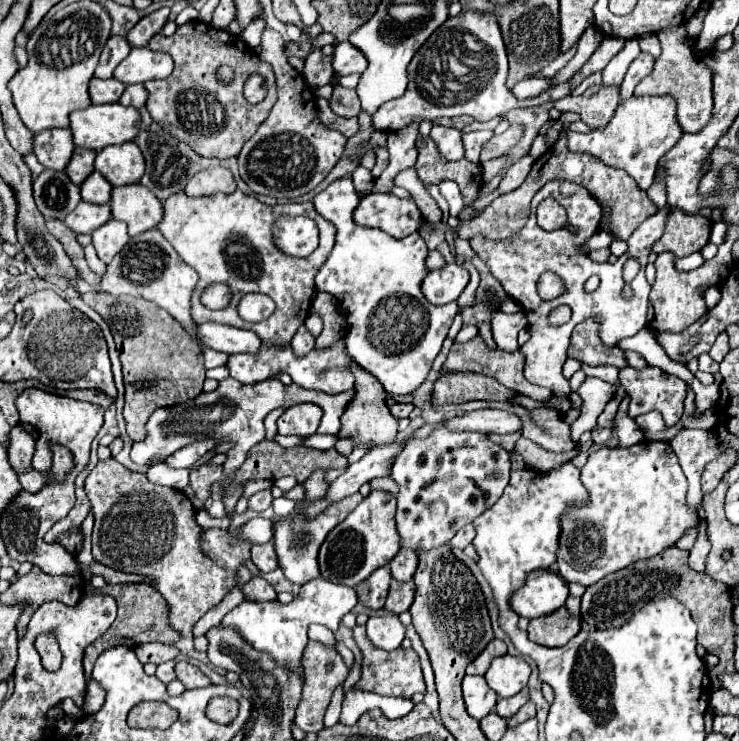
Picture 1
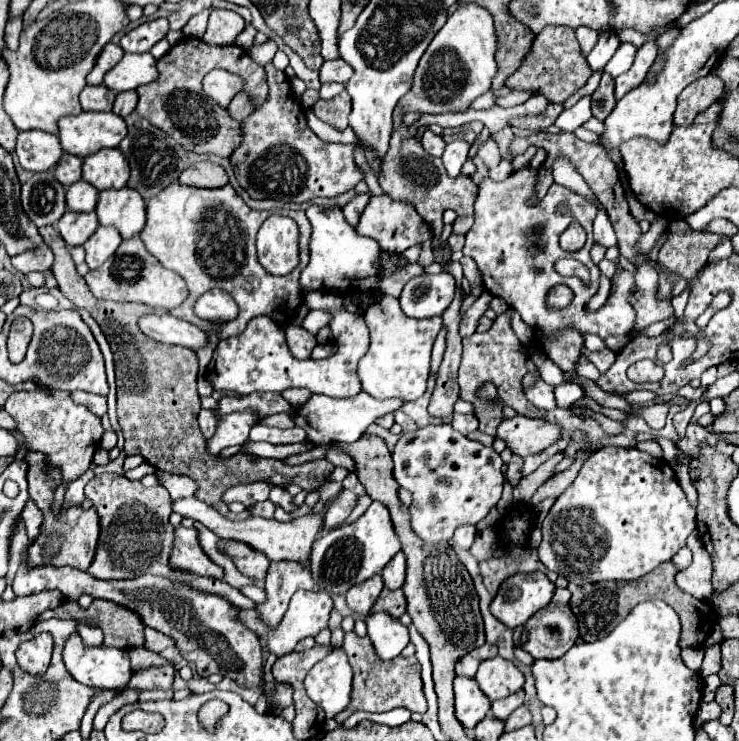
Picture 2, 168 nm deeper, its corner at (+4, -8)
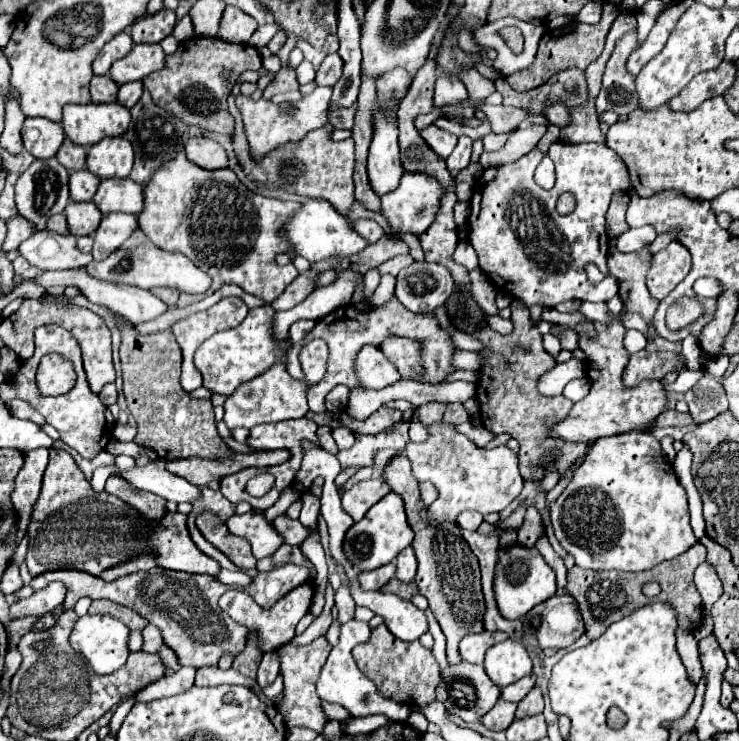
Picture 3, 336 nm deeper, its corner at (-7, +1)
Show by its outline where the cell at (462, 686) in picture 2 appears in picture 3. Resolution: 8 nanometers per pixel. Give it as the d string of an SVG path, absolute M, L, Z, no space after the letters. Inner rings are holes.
M462 662L458 666L448 666L442 672L442 682L436 688L436 700L440 700L452 714L460 716L464 722L478 722L500 698L500 688L488 678L484 666Z

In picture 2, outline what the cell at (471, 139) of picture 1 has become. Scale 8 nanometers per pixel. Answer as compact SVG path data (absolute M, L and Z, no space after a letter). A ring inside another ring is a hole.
M451 141L447 147L445 147L445 153L443 153L443 165L447 169L447 173L451 177L457 177L463 163L467 161L467 153L471 149L471 143L467 141Z

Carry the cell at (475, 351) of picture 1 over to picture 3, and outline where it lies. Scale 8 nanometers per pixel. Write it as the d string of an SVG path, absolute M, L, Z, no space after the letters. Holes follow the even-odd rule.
M512 300L510 304L512 310L512 324L514 332L504 336L494 332L488 326L482 326L480 330L474 332L476 340L482 342L482 350L478 352L482 358L482 368L478 374L476 382L476 398L480 402L480 418L482 424L494 432L502 434L508 432L512 438L520 442L520 474L522 478L540 478L540 474L546 474L550 470L560 470L566 472L568 466L584 454L586 446L584 444L570 444L570 442L558 442L546 436L546 430L564 420L572 408L572 402L564 396L554 396L546 398L536 392L536 380L540 374L550 370L556 360L542 348L542 334L532 326L530 318L530 308L520 302Z

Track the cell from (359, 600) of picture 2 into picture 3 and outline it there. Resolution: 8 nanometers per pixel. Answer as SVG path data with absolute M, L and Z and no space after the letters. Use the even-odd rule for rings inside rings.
M394 562L380 566L372 572L362 572L360 574L360 588L362 590L380 590L392 576L394 576Z

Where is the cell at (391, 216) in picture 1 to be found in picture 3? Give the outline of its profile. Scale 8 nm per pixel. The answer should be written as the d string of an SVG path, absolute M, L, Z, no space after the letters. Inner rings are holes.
M404 172L396 190L392 190L392 194L384 194L380 214L388 220L392 230L396 230L400 234L420 236L432 224L432 220L438 212L438 206L440 206L440 198L442 198L442 186L436 182L436 178L432 178L428 174Z

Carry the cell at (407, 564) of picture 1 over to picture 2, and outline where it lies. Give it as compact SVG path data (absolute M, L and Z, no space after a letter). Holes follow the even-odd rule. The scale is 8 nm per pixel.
M399 551L381 571L387 589L401 589L405 583L405 555Z

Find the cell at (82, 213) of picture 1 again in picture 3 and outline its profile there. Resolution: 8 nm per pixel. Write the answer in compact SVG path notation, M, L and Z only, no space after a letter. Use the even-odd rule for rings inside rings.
M70 202L64 210L68 218L68 228L74 236L92 236L102 220L102 212L94 202Z

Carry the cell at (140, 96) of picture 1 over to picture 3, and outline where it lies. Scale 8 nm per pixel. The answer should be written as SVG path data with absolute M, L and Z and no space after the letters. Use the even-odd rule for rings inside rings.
M128 82L128 84L122 84L120 86L120 92L118 92L118 104L126 106L126 108L132 108L142 96L142 82Z

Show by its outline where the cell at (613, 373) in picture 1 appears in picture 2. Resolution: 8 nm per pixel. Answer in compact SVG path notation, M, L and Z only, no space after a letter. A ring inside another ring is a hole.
M582 356L576 367L576 373L593 381L597 381L601 373L585 356Z

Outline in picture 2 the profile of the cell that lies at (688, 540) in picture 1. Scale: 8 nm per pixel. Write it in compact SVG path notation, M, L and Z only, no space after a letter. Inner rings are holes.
M685 546L681 548L673 557L672 562L674 565L681 571L689 567L692 563L692 553L691 551Z

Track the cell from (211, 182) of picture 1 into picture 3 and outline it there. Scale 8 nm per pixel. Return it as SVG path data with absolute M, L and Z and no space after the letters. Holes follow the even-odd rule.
M192 136L186 144L186 156L204 170L218 170L228 166L226 150L216 140L206 136Z

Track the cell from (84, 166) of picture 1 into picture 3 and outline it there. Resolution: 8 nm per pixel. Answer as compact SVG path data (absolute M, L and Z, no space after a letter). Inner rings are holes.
M66 138L64 144L60 146L58 154L56 154L56 160L58 160L68 172L84 170L84 168L86 168L86 150Z

